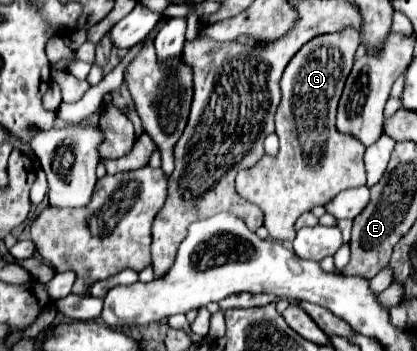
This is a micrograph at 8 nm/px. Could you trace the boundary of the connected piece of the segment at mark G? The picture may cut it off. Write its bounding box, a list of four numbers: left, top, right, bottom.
[236,28,366,240]

